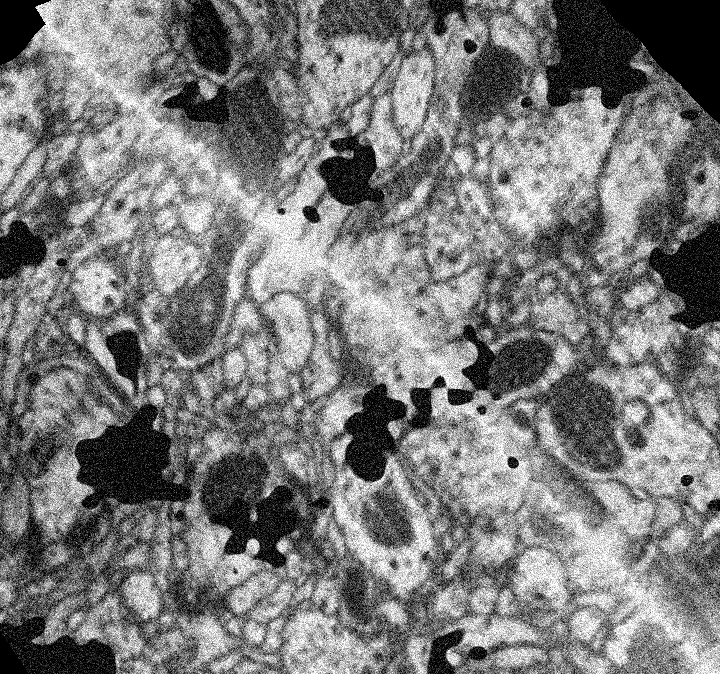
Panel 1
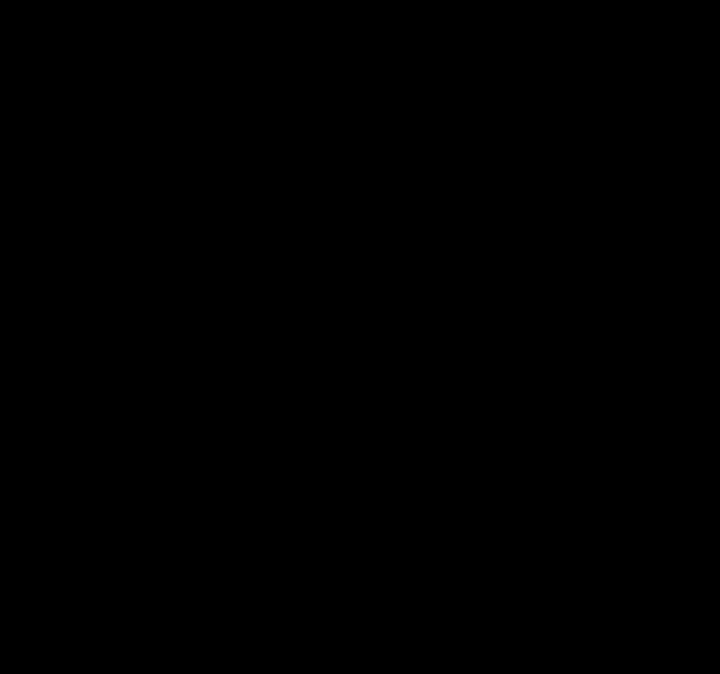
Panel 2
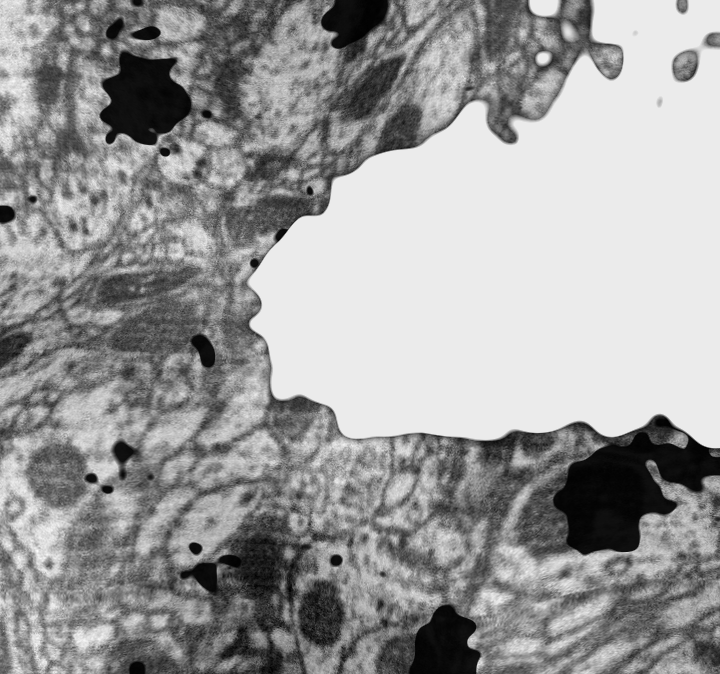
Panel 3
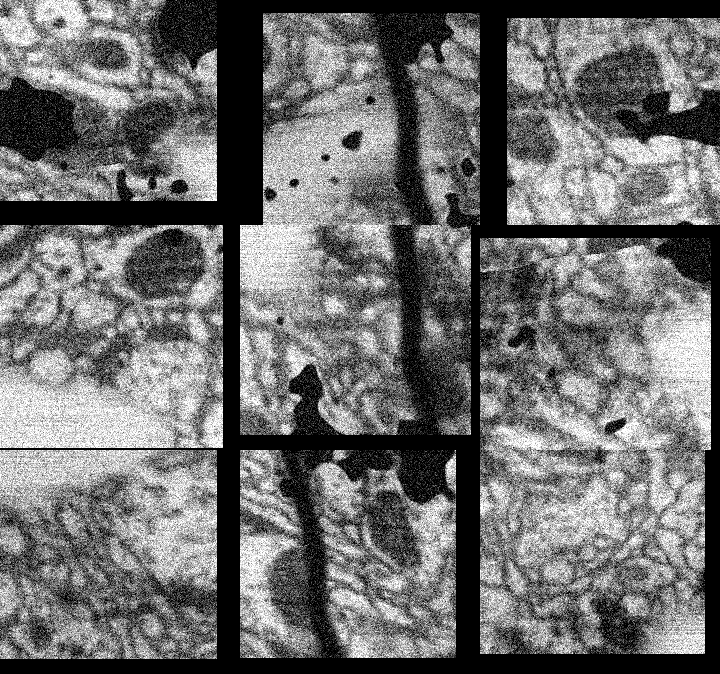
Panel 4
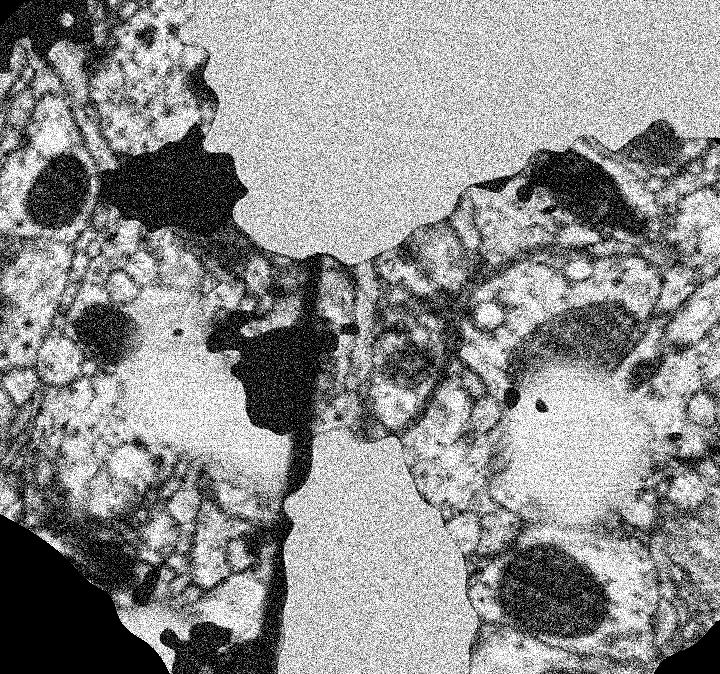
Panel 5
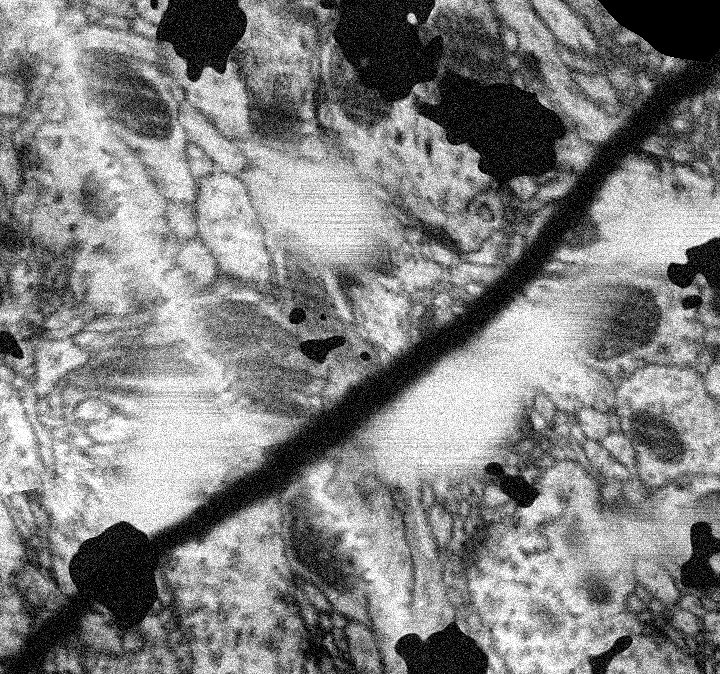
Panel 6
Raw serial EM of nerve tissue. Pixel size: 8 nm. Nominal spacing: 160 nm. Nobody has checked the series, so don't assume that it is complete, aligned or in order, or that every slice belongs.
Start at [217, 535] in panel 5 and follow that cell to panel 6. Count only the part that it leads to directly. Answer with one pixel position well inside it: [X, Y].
[363, 654]

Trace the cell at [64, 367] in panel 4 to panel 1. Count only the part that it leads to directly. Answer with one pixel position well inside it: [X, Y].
[540, 580]

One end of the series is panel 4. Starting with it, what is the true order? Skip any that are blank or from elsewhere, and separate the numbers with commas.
4, 1, 3, 6, 5

